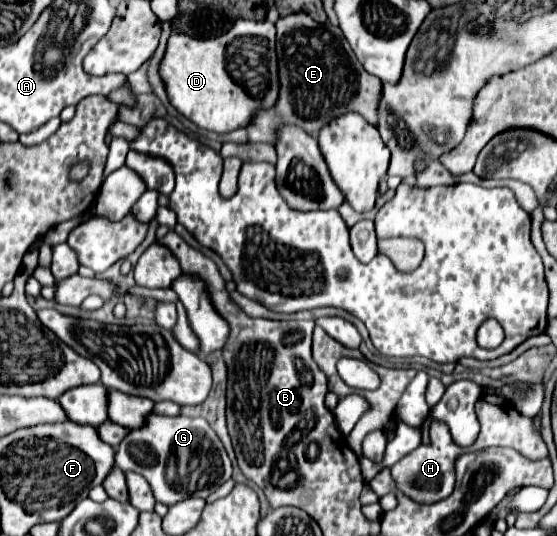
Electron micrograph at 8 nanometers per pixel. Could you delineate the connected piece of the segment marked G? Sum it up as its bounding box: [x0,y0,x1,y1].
[115,413,231,505]

